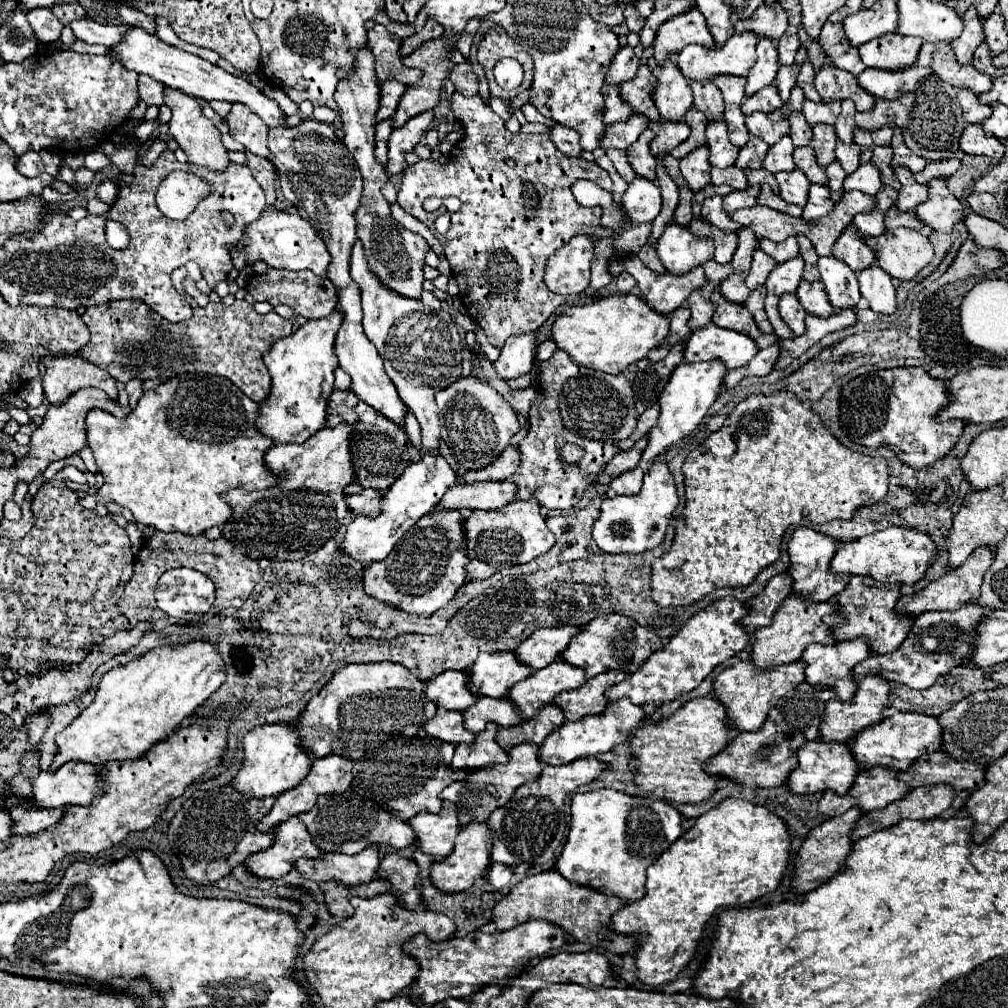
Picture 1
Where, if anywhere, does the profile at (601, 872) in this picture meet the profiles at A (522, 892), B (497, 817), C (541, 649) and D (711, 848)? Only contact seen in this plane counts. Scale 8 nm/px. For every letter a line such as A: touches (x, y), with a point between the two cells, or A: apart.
A: touches (588, 886)
B: touches (561, 844)
C: apart
D: touches (649, 866)

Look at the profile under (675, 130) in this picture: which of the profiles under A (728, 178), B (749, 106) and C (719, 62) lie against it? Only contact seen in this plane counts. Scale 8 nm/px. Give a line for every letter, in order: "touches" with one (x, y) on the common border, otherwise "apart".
A: apart
B: apart
C: apart

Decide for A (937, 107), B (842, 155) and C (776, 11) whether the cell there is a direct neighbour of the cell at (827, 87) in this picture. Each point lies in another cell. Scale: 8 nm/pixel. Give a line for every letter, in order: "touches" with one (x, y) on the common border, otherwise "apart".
A: touches (868, 110)
B: apart
C: apart

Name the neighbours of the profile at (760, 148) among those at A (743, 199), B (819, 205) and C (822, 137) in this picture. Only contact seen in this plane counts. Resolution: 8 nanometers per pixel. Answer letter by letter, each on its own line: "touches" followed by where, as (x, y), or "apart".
A: apart
B: apart
C: apart

